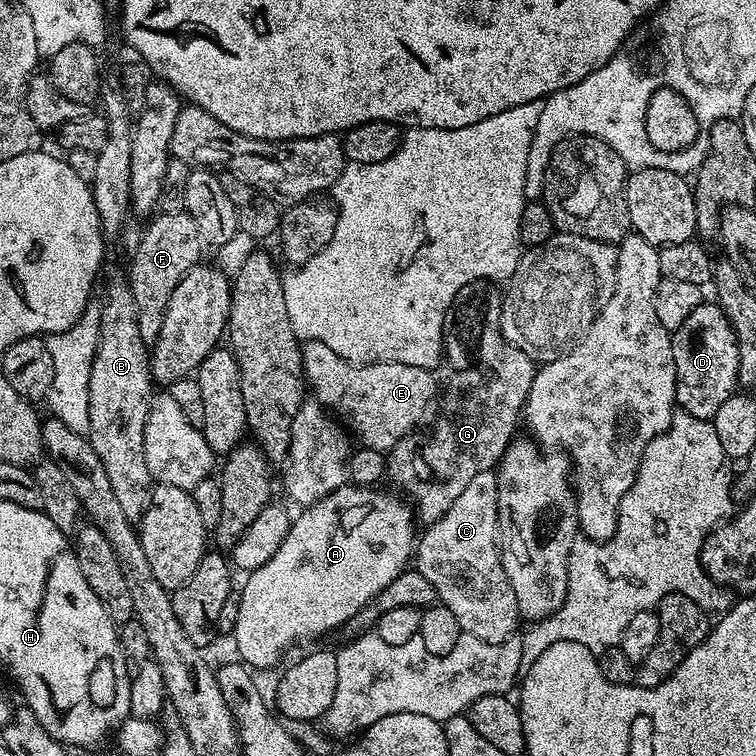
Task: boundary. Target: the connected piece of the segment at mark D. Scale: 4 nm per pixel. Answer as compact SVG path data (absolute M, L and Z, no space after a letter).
M701 302L697 308L690 310L686 322L671 333L674 350L674 366L676 367L676 403L683 411L689 412L699 420L711 420L716 415L718 406L726 402L738 388L738 342L736 331L728 321L727 314L719 303Z

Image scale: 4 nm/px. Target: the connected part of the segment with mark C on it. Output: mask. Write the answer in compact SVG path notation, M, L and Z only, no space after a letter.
M495 471L483 472L470 481L466 490L454 498L454 506L438 518L438 522L427 525L414 548L414 568L420 573L420 579L436 591L435 599L444 605L454 618L458 618L461 632L474 634L474 638L482 638L482 642L490 642L501 646L517 632L522 624L518 610L518 598L514 598L514 586L510 586L510 578L506 578L506 570L500 561L498 547L498 490L496 489Z

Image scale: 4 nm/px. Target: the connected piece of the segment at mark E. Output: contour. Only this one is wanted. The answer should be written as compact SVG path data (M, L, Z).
M317 340L303 345L302 359L304 379L316 403L339 417L363 447L385 454L391 453L395 449L392 447L423 418L428 403L431 400L433 403L438 392L437 377L427 368L405 364L352 364Z

